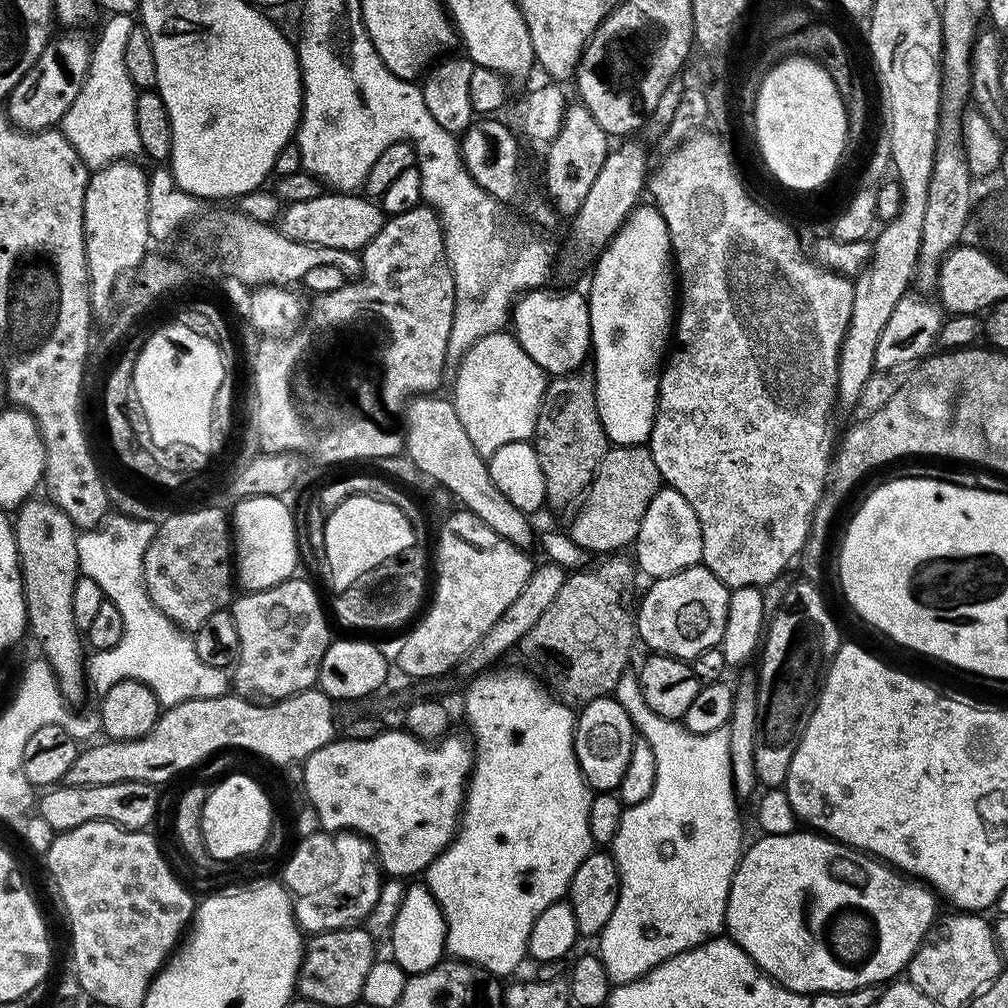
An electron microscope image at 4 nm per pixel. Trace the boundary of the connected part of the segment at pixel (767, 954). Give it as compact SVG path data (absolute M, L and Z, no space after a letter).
M797 830L781 836L761 835L752 845L743 849L740 861L736 867L736 873L730 886L728 905L724 915L727 935L767 976L771 976L777 984L788 988L791 992L801 994L815 994L818 992L841 992L842 990L854 990L867 984L883 985L907 969L912 960L912 955L918 951L920 945L925 943L928 931L936 920L936 900L933 889L923 882L917 882L907 875L901 874L892 865L860 852L857 848L850 848L846 844L840 844L831 840L829 836L817 834L811 830Z

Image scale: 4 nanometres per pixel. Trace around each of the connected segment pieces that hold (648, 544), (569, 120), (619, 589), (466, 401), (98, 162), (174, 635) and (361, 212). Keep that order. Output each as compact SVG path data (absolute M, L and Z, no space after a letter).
M664 486L654 494L636 535L634 551L634 560L639 571L643 575L645 572L648 578L669 576L684 568L695 568L701 563L702 530L698 514L690 510L690 502L686 502L686 498L678 494L678 490Z
M573 102L565 107L562 130L558 130L556 137L548 141L546 151L548 153L544 156L544 188L548 191L547 203L559 215L561 212L565 218L571 218L578 210L582 210L582 201L586 199L596 175L602 171L602 162L606 162L610 151L610 137L606 130L602 130L602 126L598 126L594 114L590 114L590 110L586 110L584 104Z
M608 554L597 560L600 561L593 568L584 566L568 575L554 602L550 602L542 618L530 626L530 634L526 634L518 645L518 652L528 659L527 667L547 685L555 699L569 706L583 706L591 700L612 696L618 678L630 668L628 659L632 656L632 640L634 644L634 616L624 605L624 591L635 582L638 568L624 554Z
M501 330L482 337L469 347L464 357L455 365L456 385L452 388L450 399L456 408L458 418L466 434L470 434L470 442L487 458L493 456L498 449L510 442L524 440L524 364L526 357L522 346L511 331Z
M117 12L111 13L107 19L100 28L100 37L92 44L86 82L82 82L82 90L78 90L74 106L66 110L62 121L64 136L70 146L78 150L82 162L89 170L105 168L107 164L132 160L141 155L138 122L134 122L138 89L130 82L130 74L126 74L124 54L134 20L129 14Z
M119 514L105 516L103 524L81 531L76 537L78 542L78 558L80 559L80 571L98 582L98 586L104 592L104 599L114 602L118 611L122 613L122 642L110 650L101 652L93 651L86 660L86 680L89 685L97 688L97 693L104 693L114 686L114 682L123 680L137 680L154 692L161 705L171 706L181 704L187 700L205 700L206 698L218 698L229 695L230 676L223 668L206 666L202 658L198 658L198 650L193 637L183 631L150 598L150 594L144 585L144 555L150 546L150 542L156 537L158 524L154 521L140 521L132 517Z
M328 190L318 198L294 202L283 209L278 228L286 238L313 246L328 246L359 253L382 230L386 213L375 199L363 194Z

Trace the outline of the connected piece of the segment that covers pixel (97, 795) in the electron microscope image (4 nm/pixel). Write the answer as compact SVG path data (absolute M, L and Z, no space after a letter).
M114 782L110 786L52 786L38 800L38 814L58 834L69 832L91 820L109 820L123 828L144 830L156 816L160 804L157 785L146 782Z

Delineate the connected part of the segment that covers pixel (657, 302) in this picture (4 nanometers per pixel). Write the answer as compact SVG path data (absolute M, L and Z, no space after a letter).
M651 203L637 206L614 238L604 248L600 259L591 269L592 285L586 288L590 330L592 331L591 355L596 356L596 401L602 426L613 445L647 445L648 435L656 417L656 399L660 389L660 374L670 333L674 328L674 313L678 308L678 280L674 275L674 257L670 230L662 214Z

